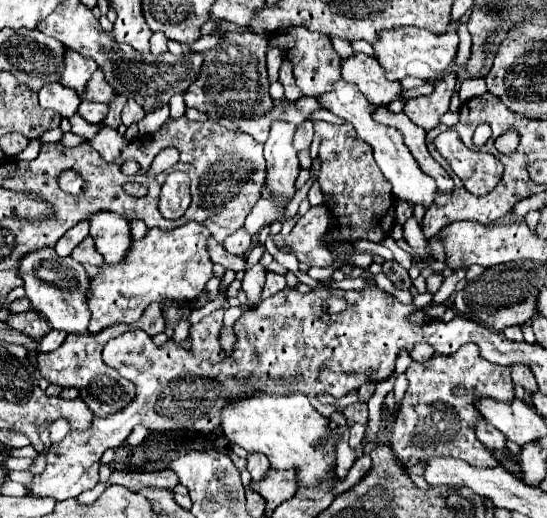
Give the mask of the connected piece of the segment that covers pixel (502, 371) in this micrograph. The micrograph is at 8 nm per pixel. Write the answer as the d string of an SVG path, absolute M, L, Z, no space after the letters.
M464 344L450 356L434 354L428 364L410 364L406 370L410 386L398 408L390 444L420 490L430 490L426 480L422 480L422 468L426 468L426 460L432 454L460 458L478 468L498 466L498 460L494 460L488 448L476 438L476 422L484 420L484 416L474 402L480 398L514 400L514 382L510 374L512 368L482 360L476 344Z

